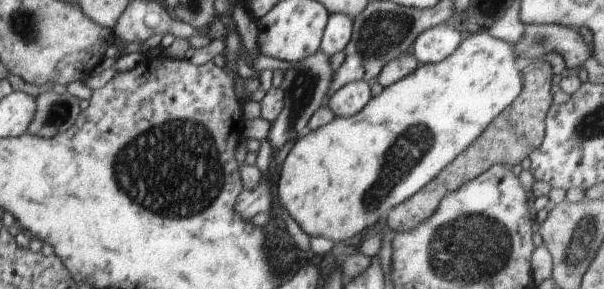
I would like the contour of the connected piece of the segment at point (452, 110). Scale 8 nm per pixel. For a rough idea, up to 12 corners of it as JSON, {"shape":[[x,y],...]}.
{"shape":[[471,34],[358,114],[310,128],[280,205],[360,238],[522,90],[510,43]]}

